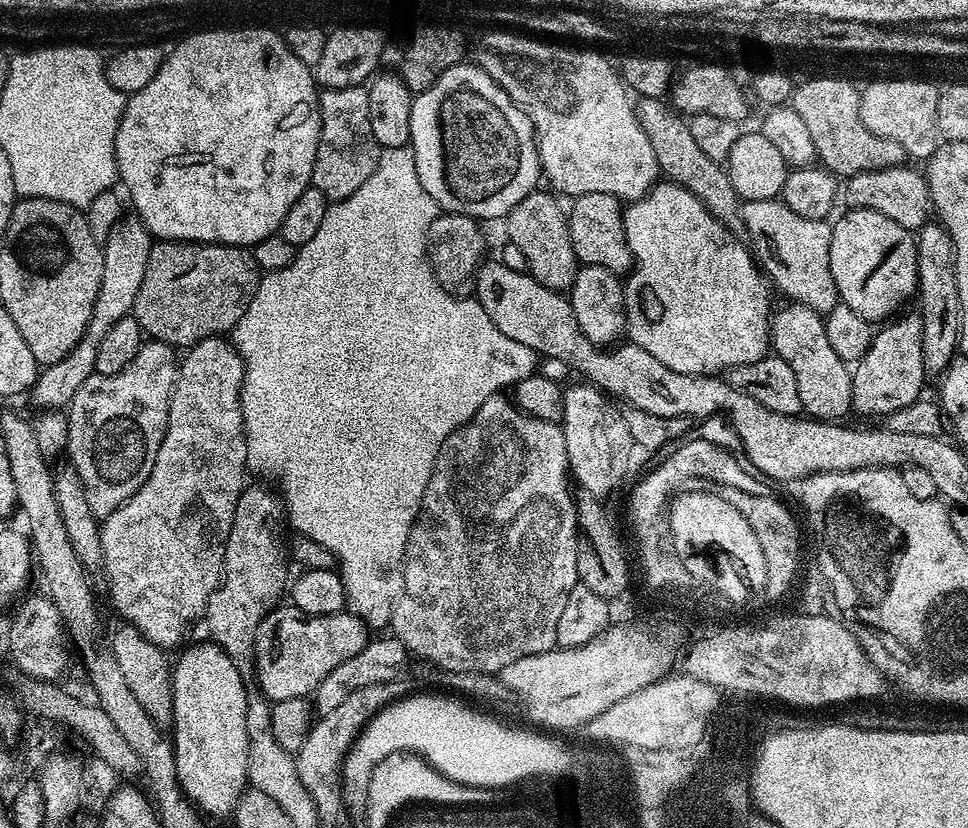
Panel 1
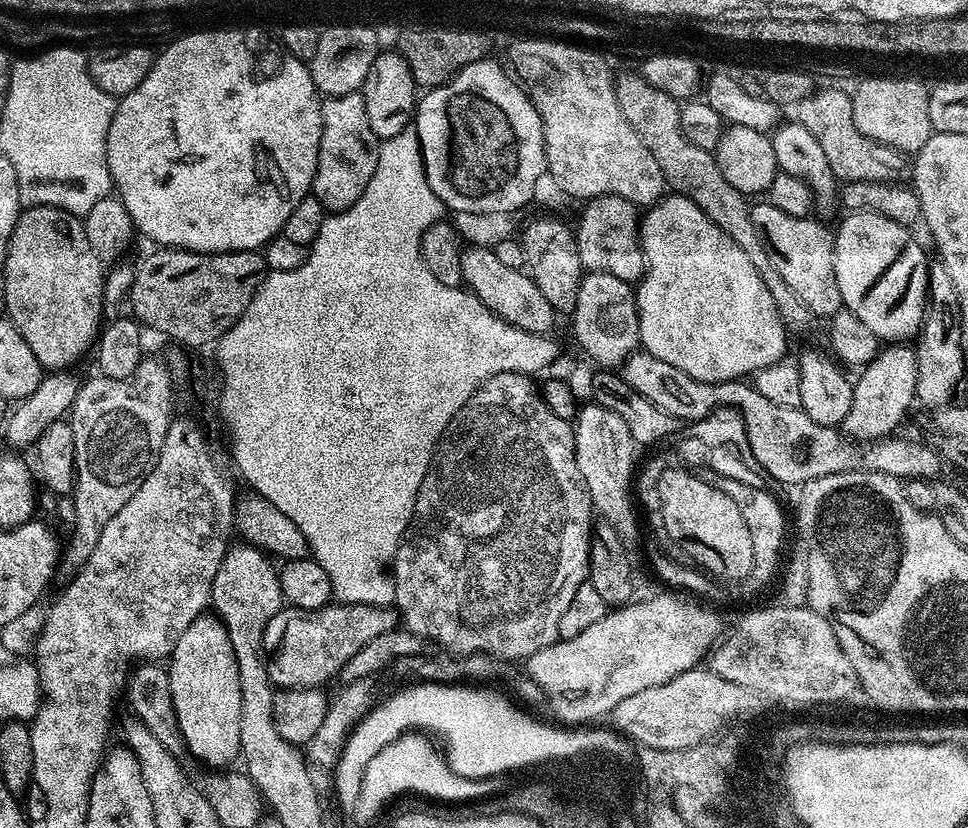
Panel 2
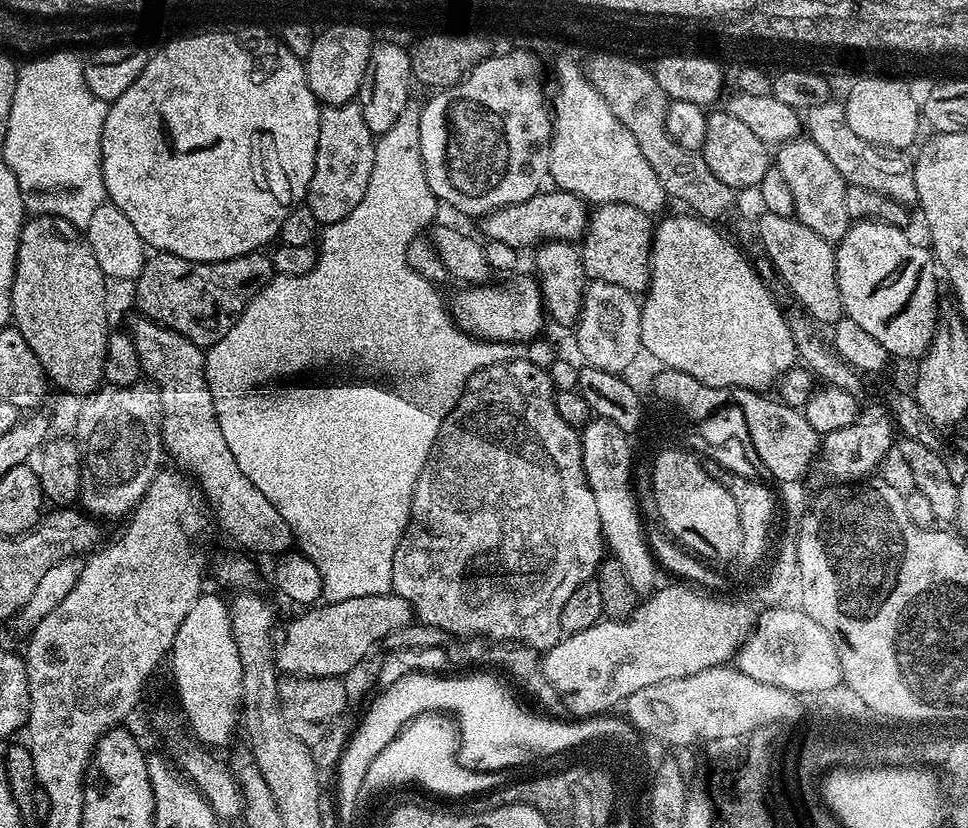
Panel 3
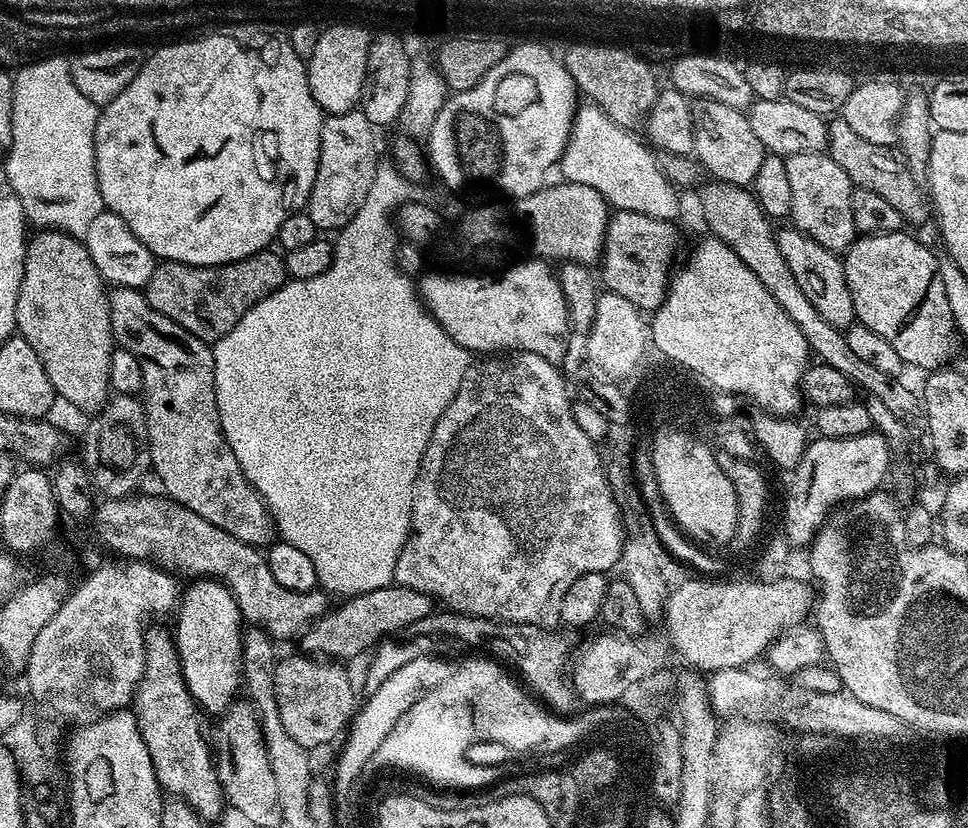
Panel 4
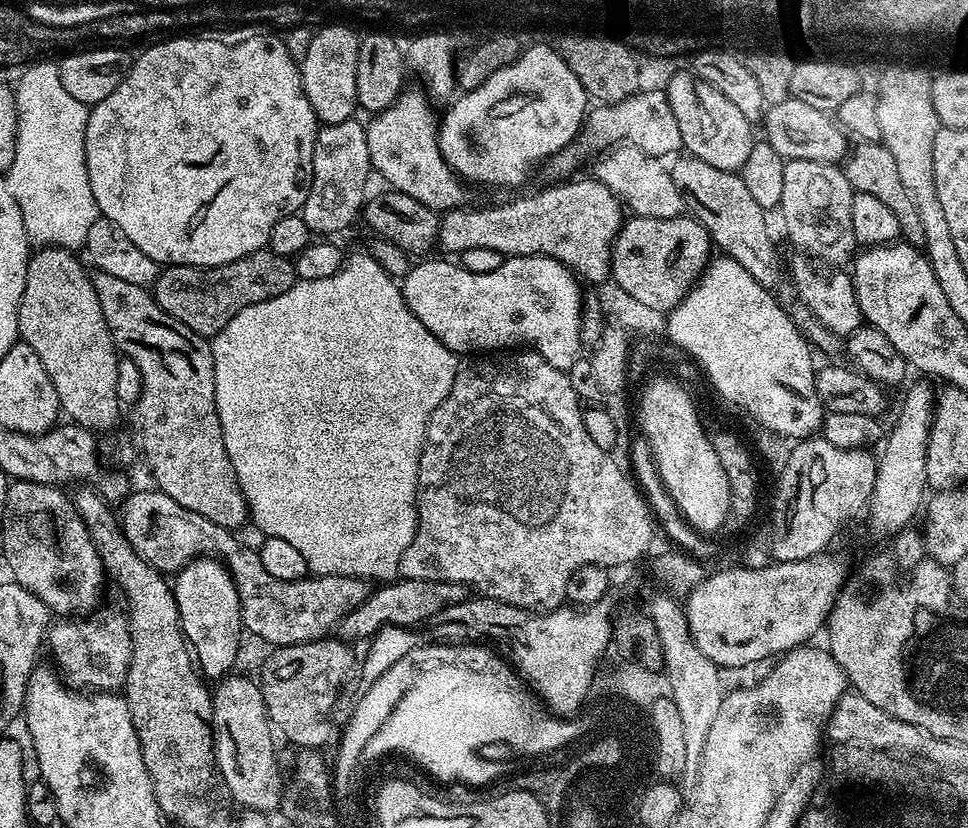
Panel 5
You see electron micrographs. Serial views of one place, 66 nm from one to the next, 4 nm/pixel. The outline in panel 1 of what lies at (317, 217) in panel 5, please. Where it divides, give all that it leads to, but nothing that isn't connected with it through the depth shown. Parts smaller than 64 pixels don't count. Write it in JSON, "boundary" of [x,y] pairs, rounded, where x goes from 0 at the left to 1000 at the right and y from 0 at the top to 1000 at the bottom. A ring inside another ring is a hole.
{"boundary":[[[379,105],[337,106],[331,117],[331,165],[324,191],[321,226],[333,229],[340,244],[362,239],[390,200],[395,182],[382,157],[382,118]]]}

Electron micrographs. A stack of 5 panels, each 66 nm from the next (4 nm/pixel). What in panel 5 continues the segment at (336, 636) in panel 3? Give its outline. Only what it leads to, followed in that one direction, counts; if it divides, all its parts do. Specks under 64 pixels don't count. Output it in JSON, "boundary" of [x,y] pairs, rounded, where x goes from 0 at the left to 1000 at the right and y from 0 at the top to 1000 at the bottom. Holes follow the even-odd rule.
{"boundary":[[[410,698],[404,703],[394,704],[387,709],[370,732],[357,742],[349,755],[349,763],[356,774],[379,774],[388,767],[393,758],[406,754],[409,757],[429,760],[432,754],[449,750],[458,734],[469,732],[473,727],[485,723],[486,710],[482,705],[470,705],[469,703],[452,703],[451,700],[418,700]]]}

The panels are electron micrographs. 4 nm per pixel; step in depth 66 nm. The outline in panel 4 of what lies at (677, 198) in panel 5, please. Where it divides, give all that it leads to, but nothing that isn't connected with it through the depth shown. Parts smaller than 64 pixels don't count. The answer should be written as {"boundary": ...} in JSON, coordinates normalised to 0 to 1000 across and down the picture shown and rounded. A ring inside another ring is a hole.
{"boundary":[[[603,123],[596,129],[595,140],[591,144],[591,165],[579,188],[576,208],[588,222],[618,229],[633,252],[697,267],[702,256],[699,223],[687,213],[680,188],[678,193],[679,185],[668,173],[665,174],[661,174],[657,162],[632,146],[617,126]]]}

